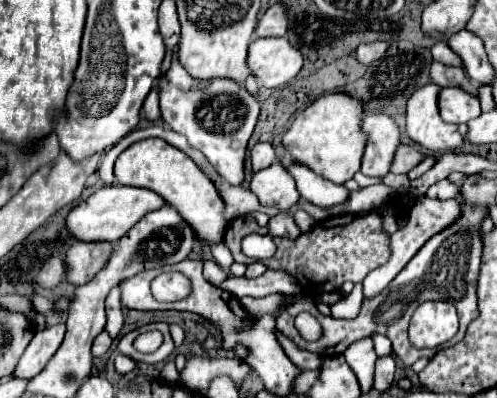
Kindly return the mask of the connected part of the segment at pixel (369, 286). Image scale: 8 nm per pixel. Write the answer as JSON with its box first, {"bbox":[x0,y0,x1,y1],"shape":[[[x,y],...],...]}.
{"bbox":[363,197,459,297],"shape":[[[429,197],[417,199],[415,207],[411,207],[411,215],[409,215],[407,225],[391,235],[391,249],[393,249],[391,259],[365,277],[365,281],[363,281],[363,297],[377,297],[377,293],[381,293],[391,283],[391,279],[397,277],[397,273],[409,263],[409,259],[423,247],[423,243],[429,239],[429,235],[439,233],[443,227],[447,227],[447,223],[453,223],[457,217],[459,217],[457,199],[445,199],[445,201],[443,199],[429,199]]]}

